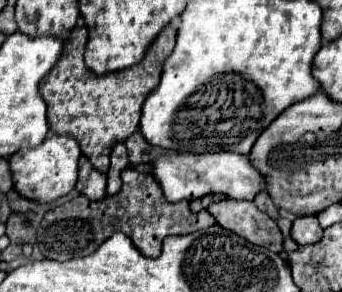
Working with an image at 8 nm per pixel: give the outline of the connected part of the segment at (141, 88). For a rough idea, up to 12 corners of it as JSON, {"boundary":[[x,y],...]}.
{"boundary":[[74,27],[40,85],[48,127],[100,173],[140,123],[176,43],[164,27],[144,59],[94,75]]}

